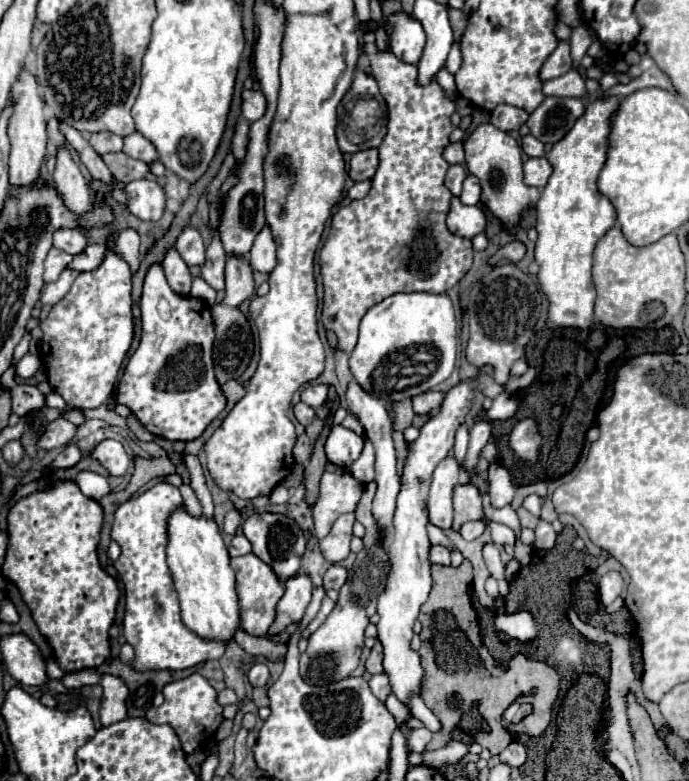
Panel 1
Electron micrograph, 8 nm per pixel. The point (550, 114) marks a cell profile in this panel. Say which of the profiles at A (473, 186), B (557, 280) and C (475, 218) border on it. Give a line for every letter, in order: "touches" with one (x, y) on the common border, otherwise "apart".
A: apart
B: touches (571, 127)
C: apart

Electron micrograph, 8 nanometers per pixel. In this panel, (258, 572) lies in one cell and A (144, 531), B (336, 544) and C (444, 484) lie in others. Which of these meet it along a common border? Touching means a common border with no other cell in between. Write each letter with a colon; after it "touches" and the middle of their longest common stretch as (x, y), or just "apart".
A: apart
B: apart
C: apart

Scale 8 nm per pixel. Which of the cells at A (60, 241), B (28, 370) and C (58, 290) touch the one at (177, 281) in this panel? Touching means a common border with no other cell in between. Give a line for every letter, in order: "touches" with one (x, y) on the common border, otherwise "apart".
A: apart
B: apart
C: apart

